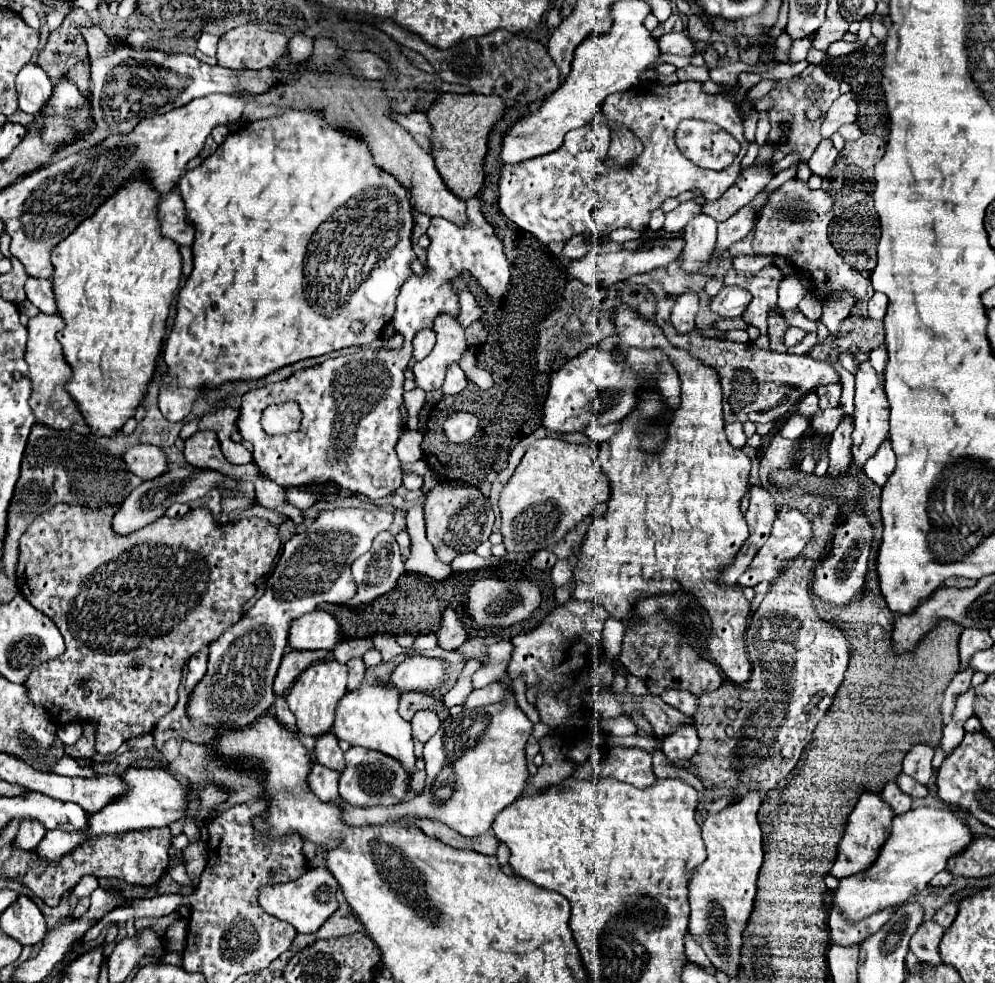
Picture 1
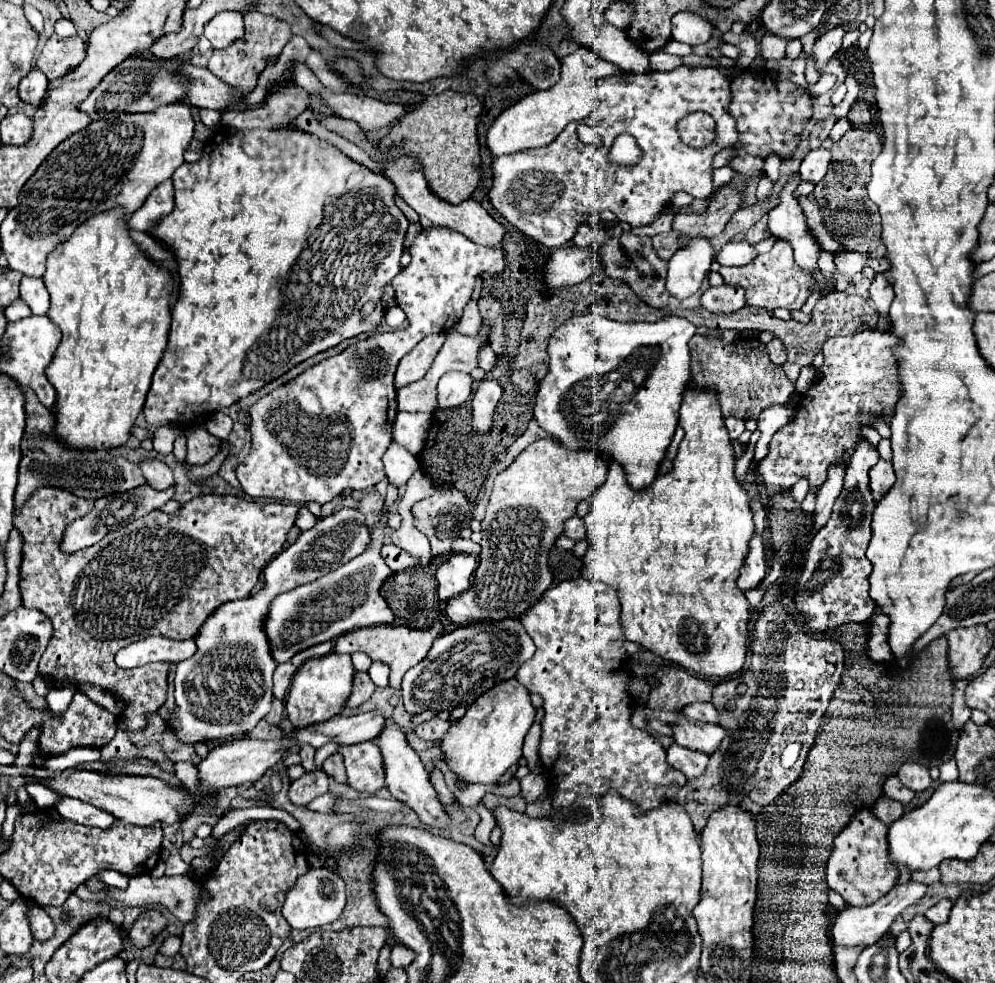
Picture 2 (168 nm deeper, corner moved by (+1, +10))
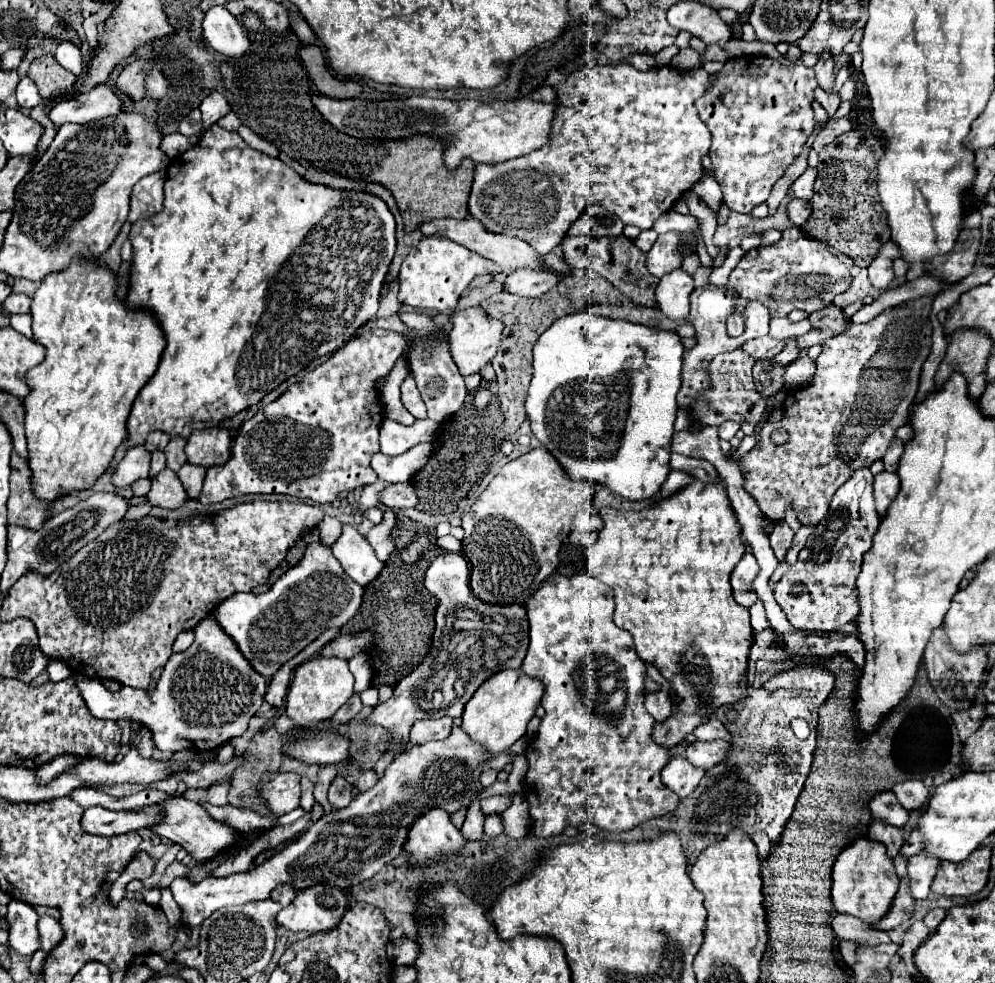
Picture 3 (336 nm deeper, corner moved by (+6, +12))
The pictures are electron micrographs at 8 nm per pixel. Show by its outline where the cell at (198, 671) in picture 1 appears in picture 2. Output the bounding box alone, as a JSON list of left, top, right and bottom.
[115,637,197,669]

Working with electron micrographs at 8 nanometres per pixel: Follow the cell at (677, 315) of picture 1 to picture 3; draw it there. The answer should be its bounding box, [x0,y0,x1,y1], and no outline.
[526,313,684,501]

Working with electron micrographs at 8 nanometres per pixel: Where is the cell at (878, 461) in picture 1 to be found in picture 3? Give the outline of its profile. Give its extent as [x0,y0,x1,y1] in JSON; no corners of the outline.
[874,471,900,517]

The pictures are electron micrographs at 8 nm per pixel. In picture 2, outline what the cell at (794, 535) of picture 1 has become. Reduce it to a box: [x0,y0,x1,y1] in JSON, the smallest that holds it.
[737,535,767,591]

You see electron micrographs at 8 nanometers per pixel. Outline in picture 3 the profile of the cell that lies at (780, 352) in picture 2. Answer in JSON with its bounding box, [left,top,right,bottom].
[754,361,784,397]

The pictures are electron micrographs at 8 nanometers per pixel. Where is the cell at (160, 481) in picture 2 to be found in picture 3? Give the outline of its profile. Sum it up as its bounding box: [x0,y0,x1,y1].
[148,469,188,509]

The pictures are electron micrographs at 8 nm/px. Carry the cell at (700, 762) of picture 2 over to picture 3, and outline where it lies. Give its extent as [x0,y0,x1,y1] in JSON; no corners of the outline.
[662,757,706,799]

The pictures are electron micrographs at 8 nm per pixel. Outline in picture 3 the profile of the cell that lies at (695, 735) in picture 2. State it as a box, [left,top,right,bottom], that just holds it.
[686,741,730,769]

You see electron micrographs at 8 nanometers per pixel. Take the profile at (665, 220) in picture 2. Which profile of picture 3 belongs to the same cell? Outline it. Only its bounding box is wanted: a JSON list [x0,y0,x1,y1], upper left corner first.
[634,229,658,253]

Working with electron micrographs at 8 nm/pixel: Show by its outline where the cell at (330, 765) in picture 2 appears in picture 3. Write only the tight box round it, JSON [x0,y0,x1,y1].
[328,777,352,809]

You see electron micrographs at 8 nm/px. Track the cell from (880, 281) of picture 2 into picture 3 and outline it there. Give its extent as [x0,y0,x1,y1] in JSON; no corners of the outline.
[868,241,902,291]

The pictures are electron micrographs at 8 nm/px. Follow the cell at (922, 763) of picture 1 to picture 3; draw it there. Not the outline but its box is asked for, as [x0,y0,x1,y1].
[894,781,930,811]

